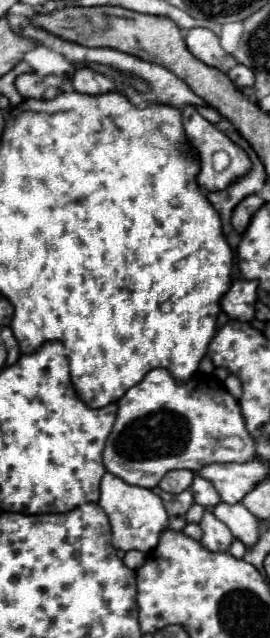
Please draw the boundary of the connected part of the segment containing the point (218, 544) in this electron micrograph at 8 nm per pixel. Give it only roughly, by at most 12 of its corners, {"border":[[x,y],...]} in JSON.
{"border":[[204,513],[200,543],[206,551],[224,553],[234,537],[212,513]]}

